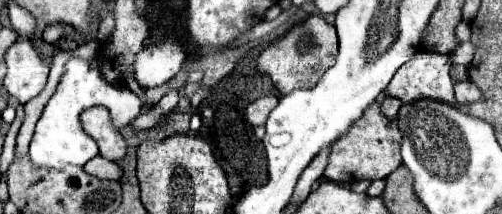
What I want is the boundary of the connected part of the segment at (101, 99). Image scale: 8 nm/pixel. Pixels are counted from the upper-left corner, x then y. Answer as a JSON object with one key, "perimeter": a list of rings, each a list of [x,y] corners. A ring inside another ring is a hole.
{"perimeter":[[[80,57],[68,59],[68,63],[64,65],[64,73],[58,81],[58,87],[50,97],[50,101],[44,105],[44,111],[36,123],[36,131],[28,151],[32,165],[34,167],[62,167],[62,165],[82,167],[86,161],[96,157],[98,145],[94,143],[94,139],[90,139],[90,135],[82,131],[80,119],[78,119],[84,109],[94,105],[102,105],[110,111],[116,129],[122,129],[124,125],[128,125],[142,109],[142,101],[134,91],[122,85],[110,85],[102,77],[98,59],[92,59],[92,61],[86,61]]]}

